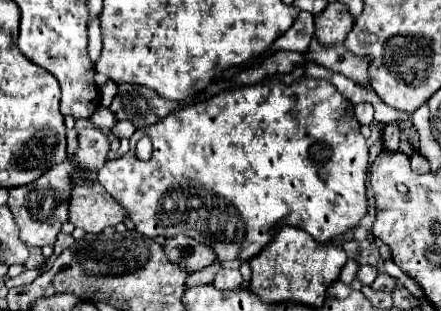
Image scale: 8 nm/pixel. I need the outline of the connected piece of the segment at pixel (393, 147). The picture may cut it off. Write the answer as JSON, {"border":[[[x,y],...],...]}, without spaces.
{"border":[[[388,123],[384,129],[384,137],[382,137],[382,149],[386,151],[398,151],[400,143],[400,129],[398,123]]]}

